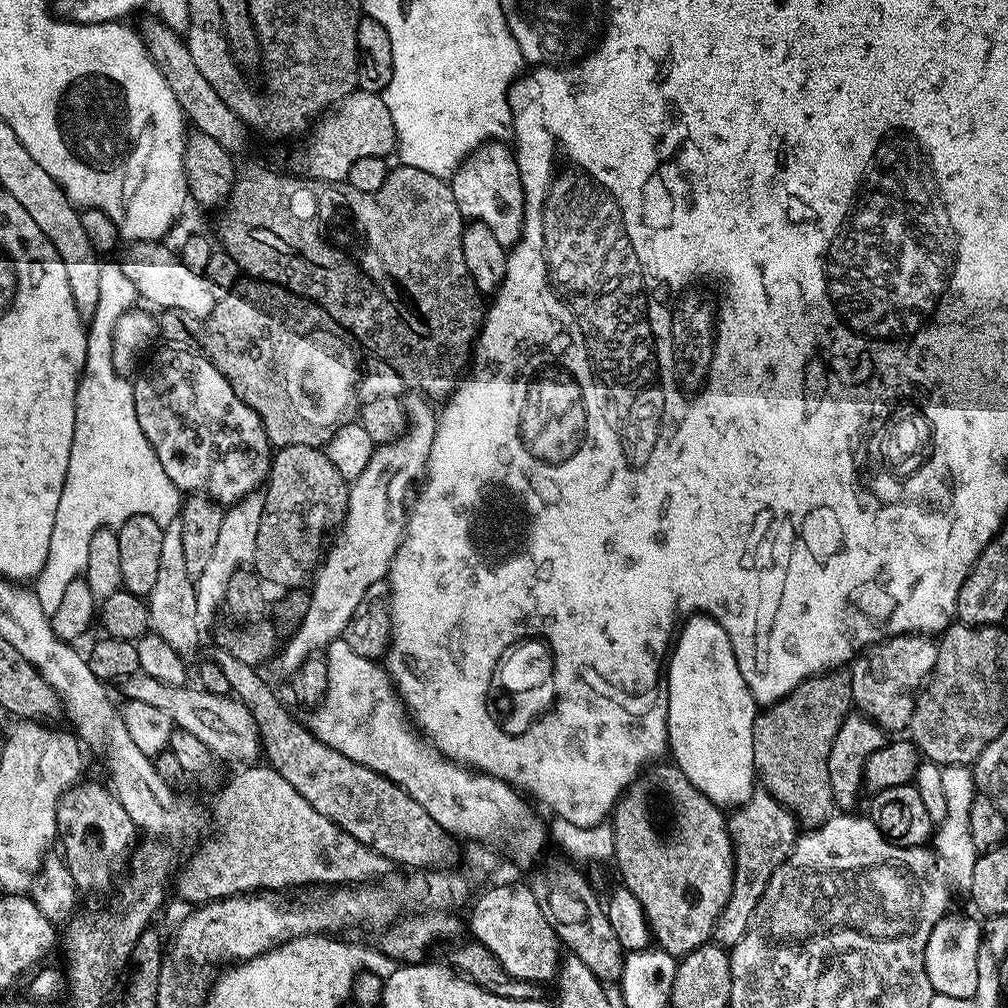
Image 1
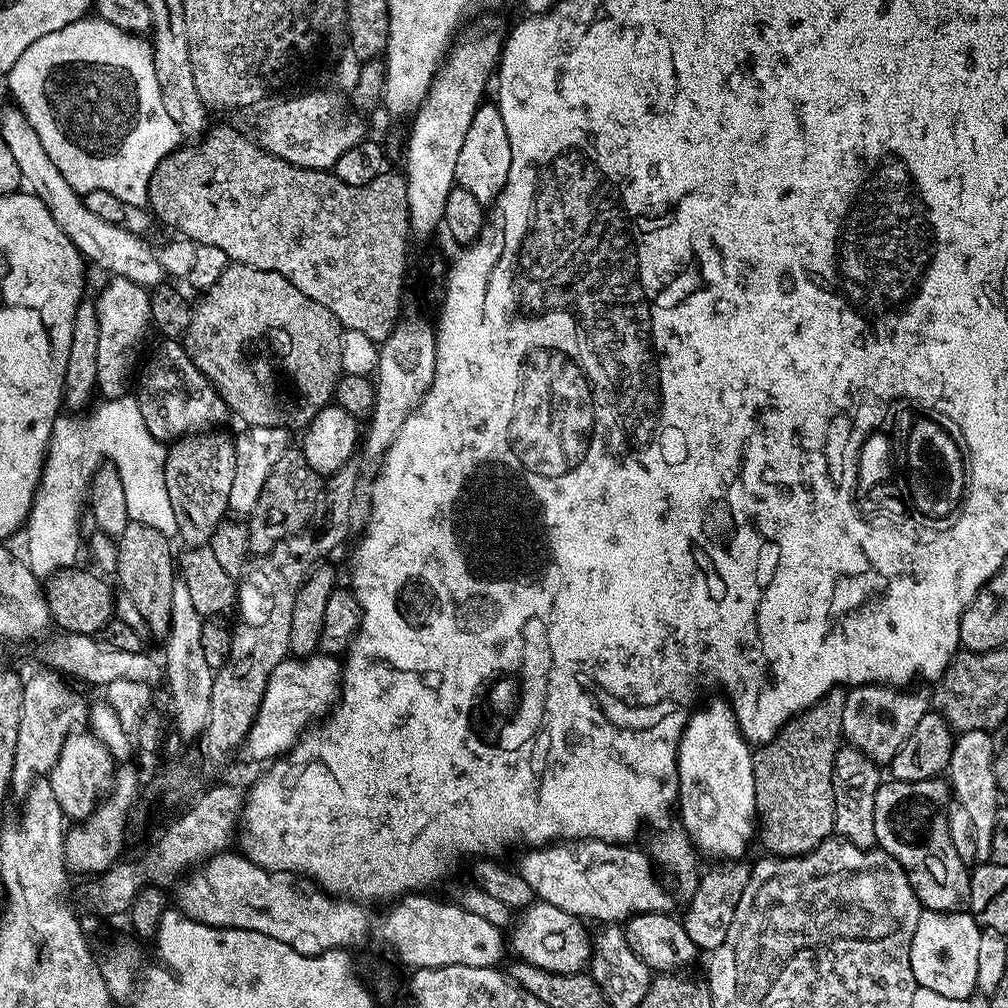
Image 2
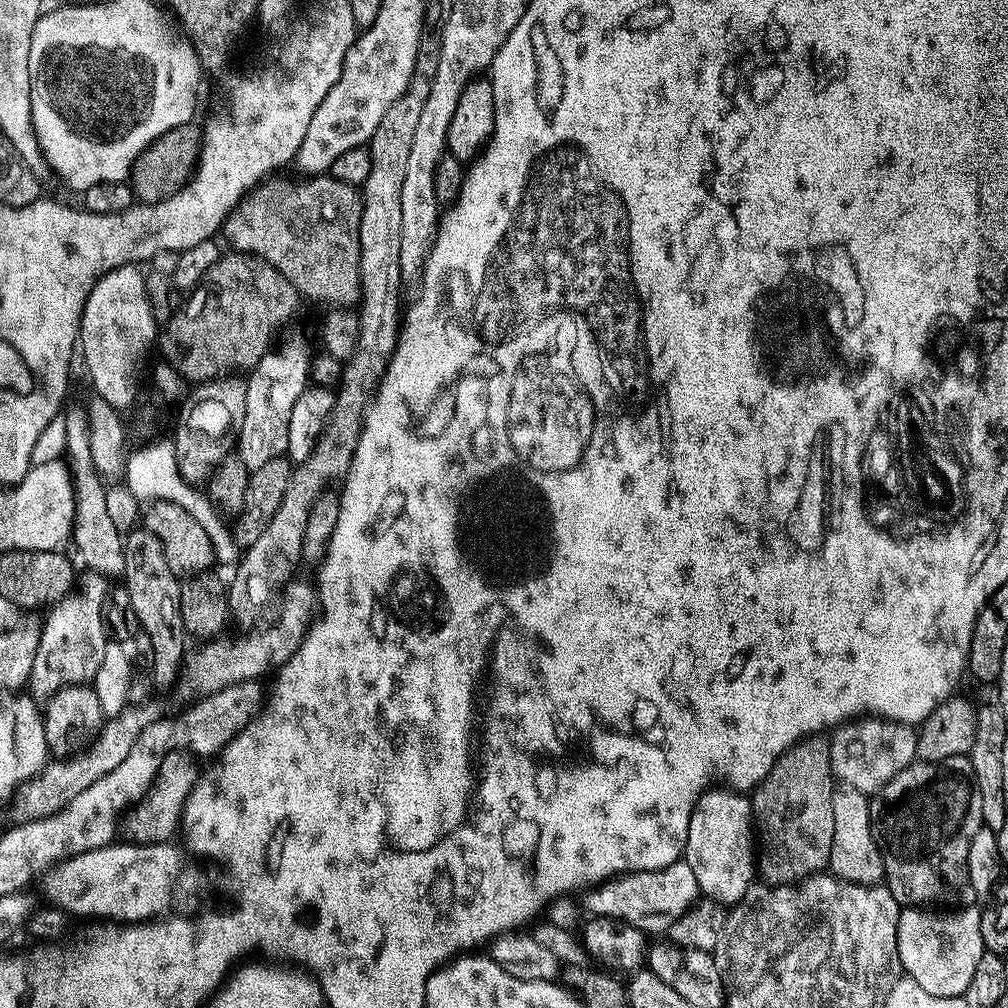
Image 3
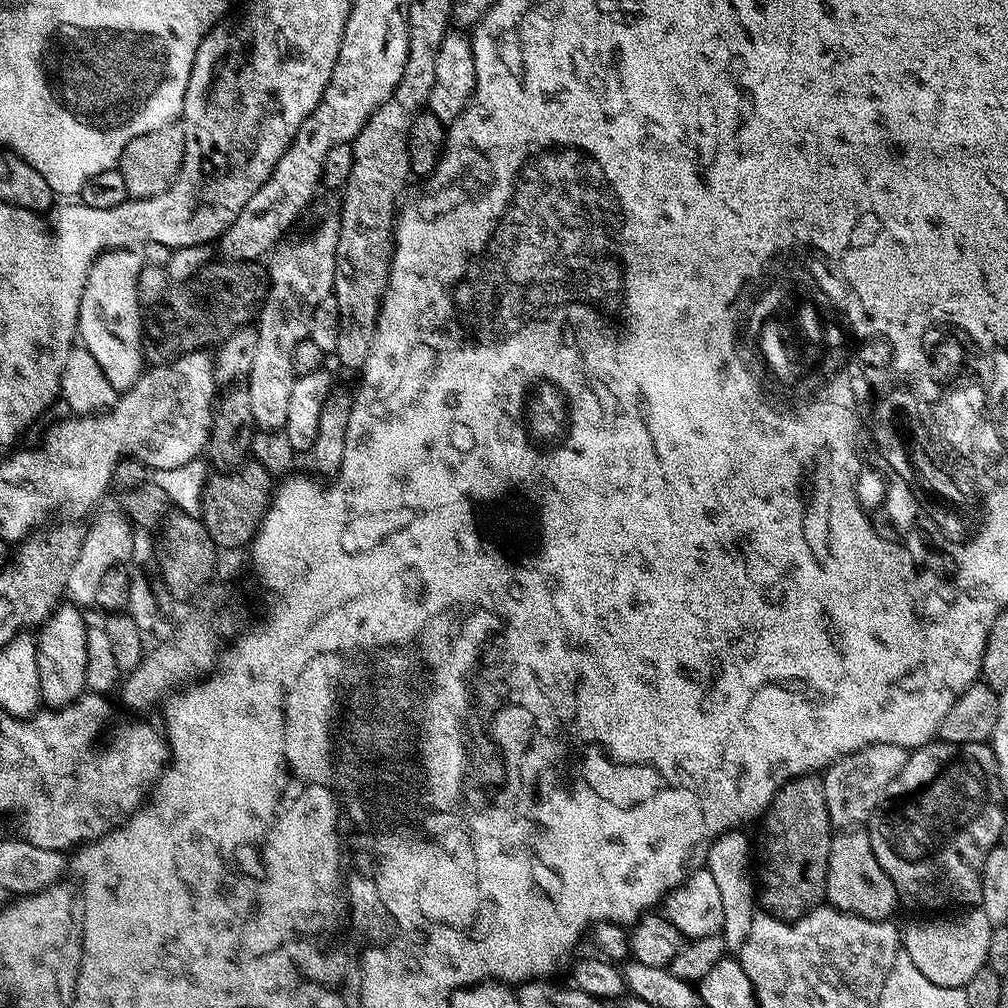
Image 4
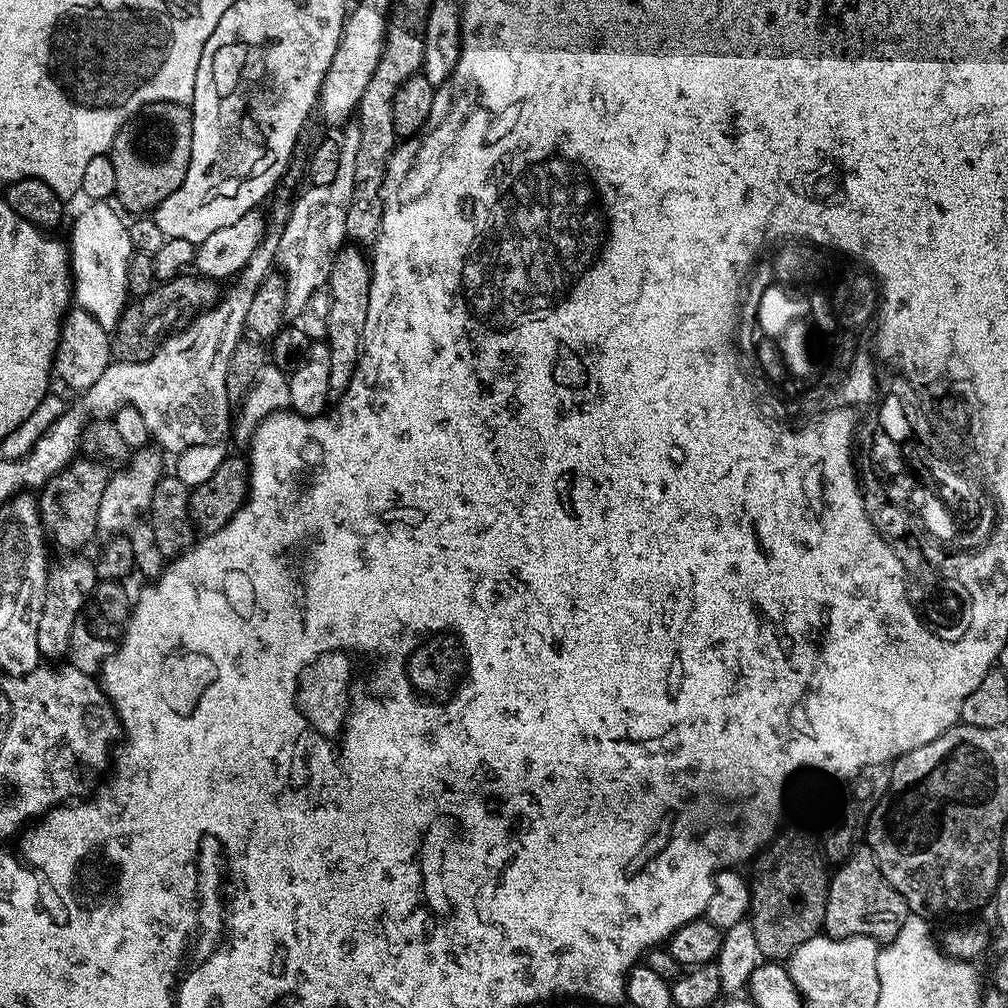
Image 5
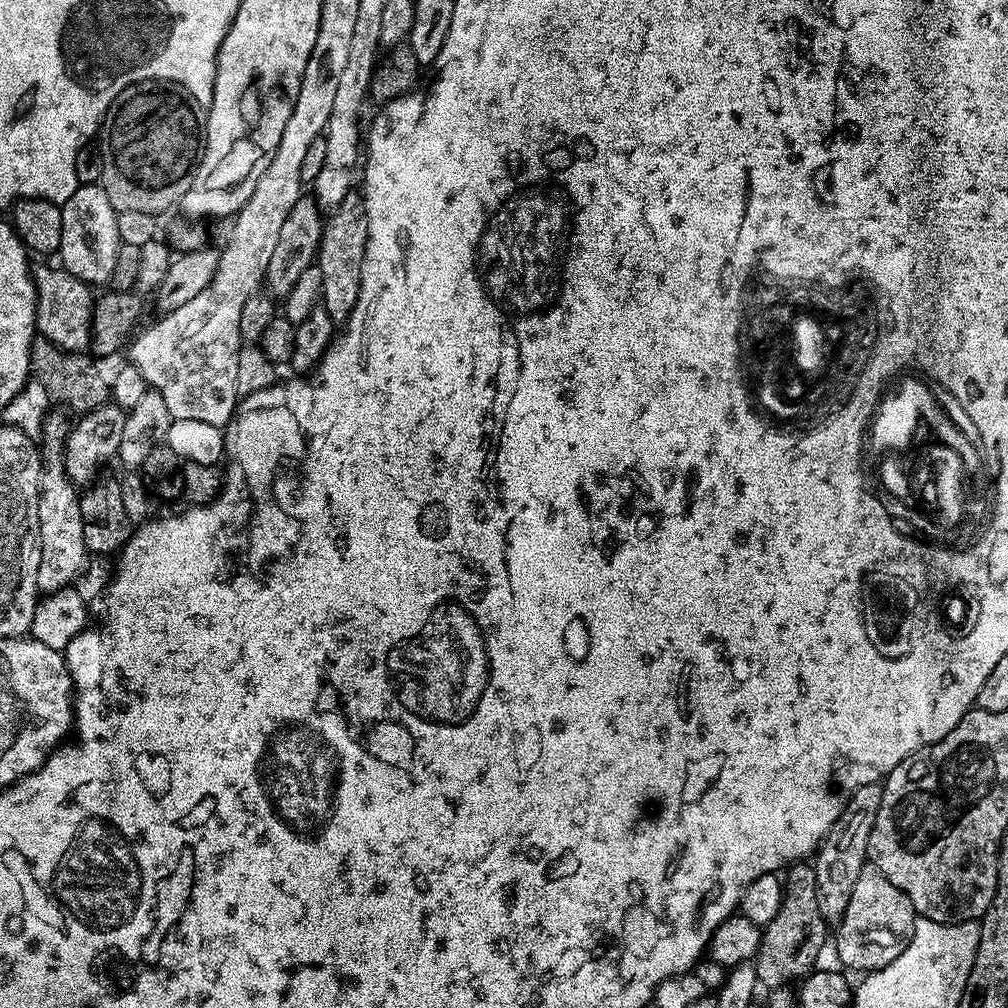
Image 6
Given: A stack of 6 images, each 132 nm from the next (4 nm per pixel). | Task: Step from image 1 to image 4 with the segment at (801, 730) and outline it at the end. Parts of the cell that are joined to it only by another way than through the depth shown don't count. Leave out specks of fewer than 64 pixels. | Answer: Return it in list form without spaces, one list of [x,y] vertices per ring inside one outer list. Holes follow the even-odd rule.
[[[819,775],[795,776],[772,796],[772,801],[759,817],[760,833],[754,836],[754,864],[758,869],[758,904],[767,915],[789,922],[805,916],[825,899],[827,859],[830,858],[834,829],[826,814],[824,781]]]

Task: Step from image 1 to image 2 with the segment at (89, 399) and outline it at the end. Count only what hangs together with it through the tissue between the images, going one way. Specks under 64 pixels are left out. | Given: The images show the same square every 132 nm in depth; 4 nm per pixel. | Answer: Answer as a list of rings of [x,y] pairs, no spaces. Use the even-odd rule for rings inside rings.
[[[132,394],[113,400],[104,398],[99,402],[101,404],[97,403],[87,414],[57,416],[52,427],[48,452],[44,456],[44,472],[40,476],[36,499],[32,501],[32,510],[26,521],[26,563],[38,578],[47,578],[77,563],[76,555],[80,552],[80,515],[86,512],[92,476],[105,461],[111,462],[122,478],[129,521],[137,520],[146,526],[154,526],[154,530],[169,538],[178,533],[174,506],[170,506],[170,494],[166,494],[166,448],[146,428],[140,403]]]

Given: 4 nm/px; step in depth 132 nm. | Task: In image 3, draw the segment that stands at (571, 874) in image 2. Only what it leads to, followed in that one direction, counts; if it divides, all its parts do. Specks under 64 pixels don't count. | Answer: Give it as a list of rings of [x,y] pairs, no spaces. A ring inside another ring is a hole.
[[[681,858],[662,870],[625,872],[606,880],[595,888],[587,889],[582,904],[587,911],[589,908],[592,916],[621,920],[630,926],[642,929],[645,934],[652,932],[664,934],[671,924],[678,922],[678,918],[682,918],[682,914],[686,914],[689,908],[701,899],[701,896],[698,878],[694,878],[694,870],[690,870],[687,862]]]

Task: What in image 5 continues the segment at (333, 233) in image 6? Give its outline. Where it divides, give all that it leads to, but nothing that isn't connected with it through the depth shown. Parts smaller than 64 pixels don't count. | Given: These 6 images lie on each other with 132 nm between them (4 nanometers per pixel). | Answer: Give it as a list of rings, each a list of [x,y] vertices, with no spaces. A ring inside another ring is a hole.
[[[345,243],[334,258],[326,285],[330,294],[330,319],[326,325],[326,343],[330,346],[330,393],[339,398],[350,386],[364,346],[366,314],[370,310],[372,265],[363,247]]]

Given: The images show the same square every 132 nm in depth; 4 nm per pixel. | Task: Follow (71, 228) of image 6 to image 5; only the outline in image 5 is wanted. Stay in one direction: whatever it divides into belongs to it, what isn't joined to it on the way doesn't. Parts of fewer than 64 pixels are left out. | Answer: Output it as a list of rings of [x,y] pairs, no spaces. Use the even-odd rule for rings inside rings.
[[[92,202],[87,206],[89,208],[77,214],[72,237],[66,240],[74,300],[82,310],[89,312],[98,326],[111,330],[130,300],[126,274],[134,249],[125,217],[115,207],[112,209],[111,203]]]

